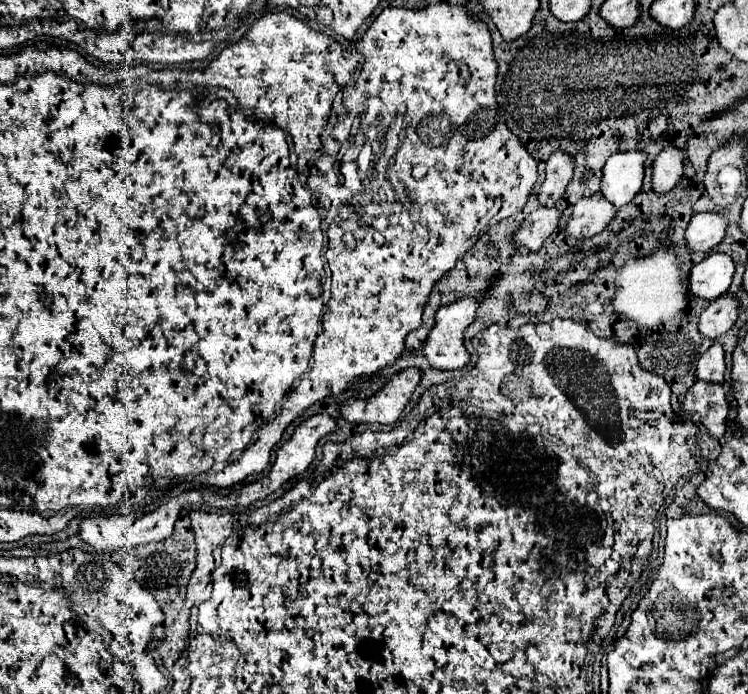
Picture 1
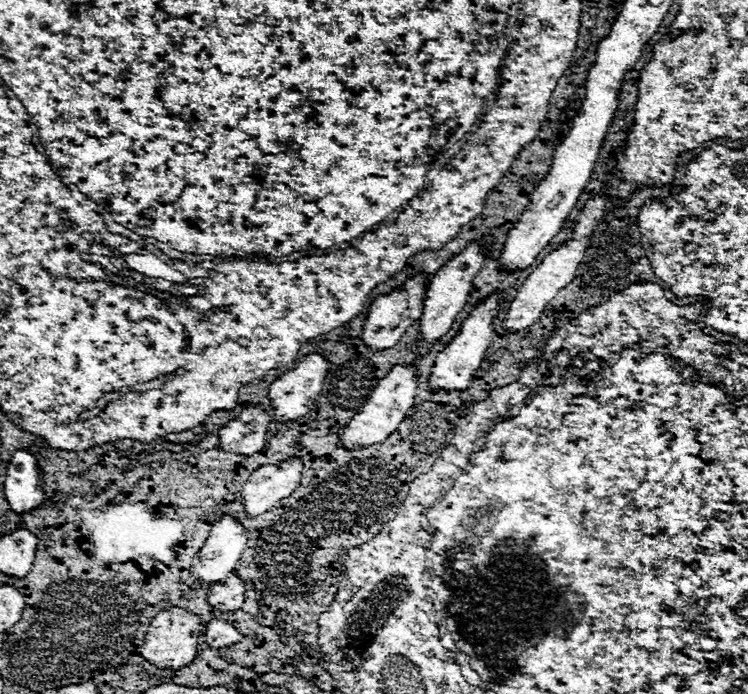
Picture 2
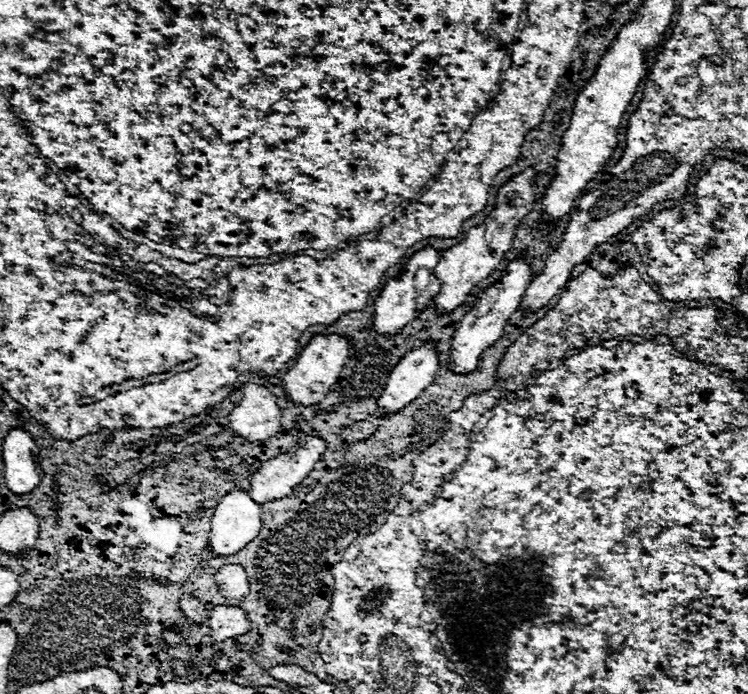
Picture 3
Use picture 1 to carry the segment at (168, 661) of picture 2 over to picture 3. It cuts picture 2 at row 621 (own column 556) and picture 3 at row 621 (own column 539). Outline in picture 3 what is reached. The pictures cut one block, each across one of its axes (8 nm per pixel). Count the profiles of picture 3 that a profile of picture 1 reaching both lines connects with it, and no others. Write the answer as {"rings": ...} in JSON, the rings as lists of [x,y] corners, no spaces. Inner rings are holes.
{"rings":[[[184,594],[182,598],[180,598],[180,608],[182,608],[182,612],[184,612],[184,616],[190,620],[190,622],[196,622],[196,624],[200,624],[202,620],[206,620],[208,618],[208,608],[198,600],[198,598],[194,598],[192,594]]]}

